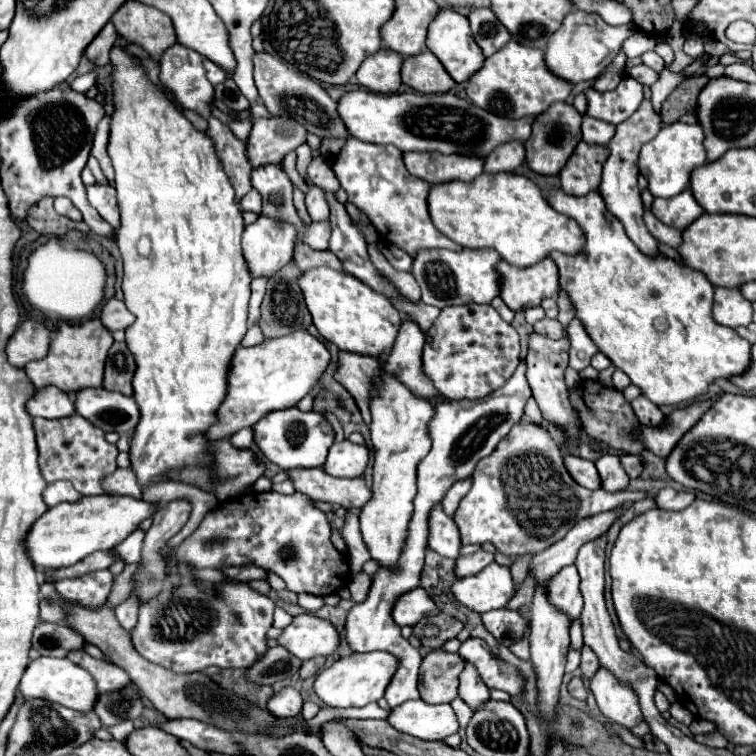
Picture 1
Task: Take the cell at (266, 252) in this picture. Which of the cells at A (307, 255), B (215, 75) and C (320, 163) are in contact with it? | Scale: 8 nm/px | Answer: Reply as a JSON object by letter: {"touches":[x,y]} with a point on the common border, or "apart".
{"A":{"touches":[293,250]},"B":"apart","C":"apart"}

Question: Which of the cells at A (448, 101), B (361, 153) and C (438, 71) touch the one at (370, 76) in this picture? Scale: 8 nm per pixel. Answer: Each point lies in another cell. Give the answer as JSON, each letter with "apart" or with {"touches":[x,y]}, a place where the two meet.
{"A":{"touches":[378,92]},"B":"apart","C":{"touches":[400,69]}}

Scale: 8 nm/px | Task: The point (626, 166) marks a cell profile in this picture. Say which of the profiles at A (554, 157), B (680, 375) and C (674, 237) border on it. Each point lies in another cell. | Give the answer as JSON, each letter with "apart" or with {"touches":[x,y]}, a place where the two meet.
{"A":"apart","B":{"touches":[625,228]},"C":{"touches":[648,229]}}

